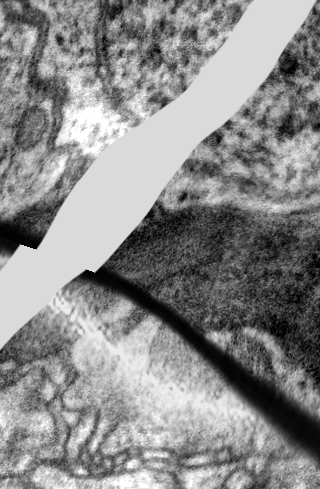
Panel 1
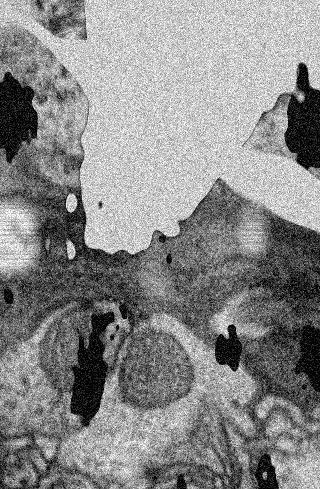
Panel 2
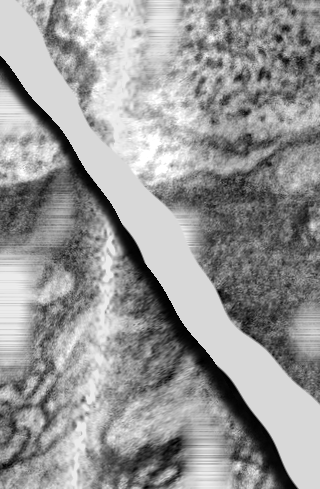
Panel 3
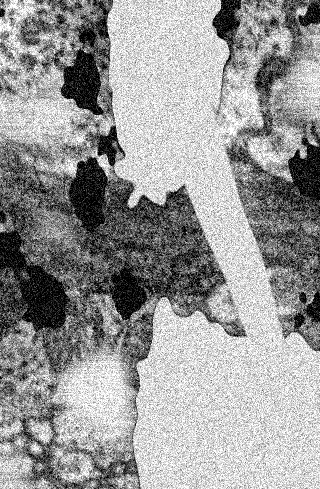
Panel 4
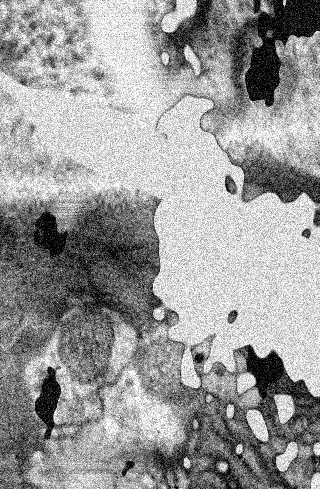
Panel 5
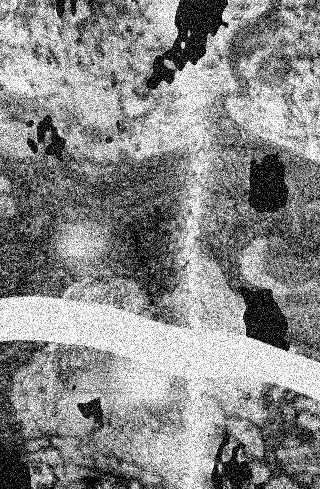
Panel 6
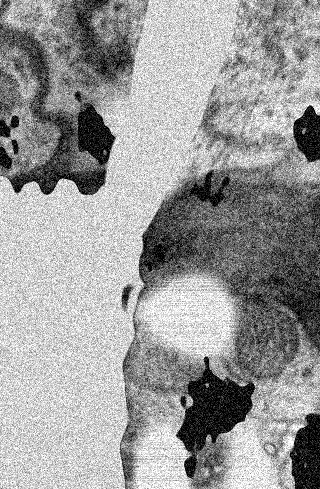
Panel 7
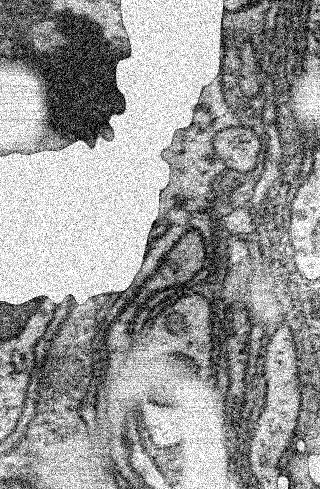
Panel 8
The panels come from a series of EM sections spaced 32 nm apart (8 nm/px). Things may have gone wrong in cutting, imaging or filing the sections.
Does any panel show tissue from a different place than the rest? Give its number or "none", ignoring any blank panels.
8

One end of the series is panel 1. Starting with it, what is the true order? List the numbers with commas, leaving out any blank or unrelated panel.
1, 4, 2, 6, 7, 5, 3

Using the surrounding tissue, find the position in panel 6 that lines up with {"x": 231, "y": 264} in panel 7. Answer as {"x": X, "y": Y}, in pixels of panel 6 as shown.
{"x": 116, "y": 250}

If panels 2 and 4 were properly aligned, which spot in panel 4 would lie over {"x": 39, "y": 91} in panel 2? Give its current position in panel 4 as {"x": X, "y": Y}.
{"x": 21, "y": 93}

